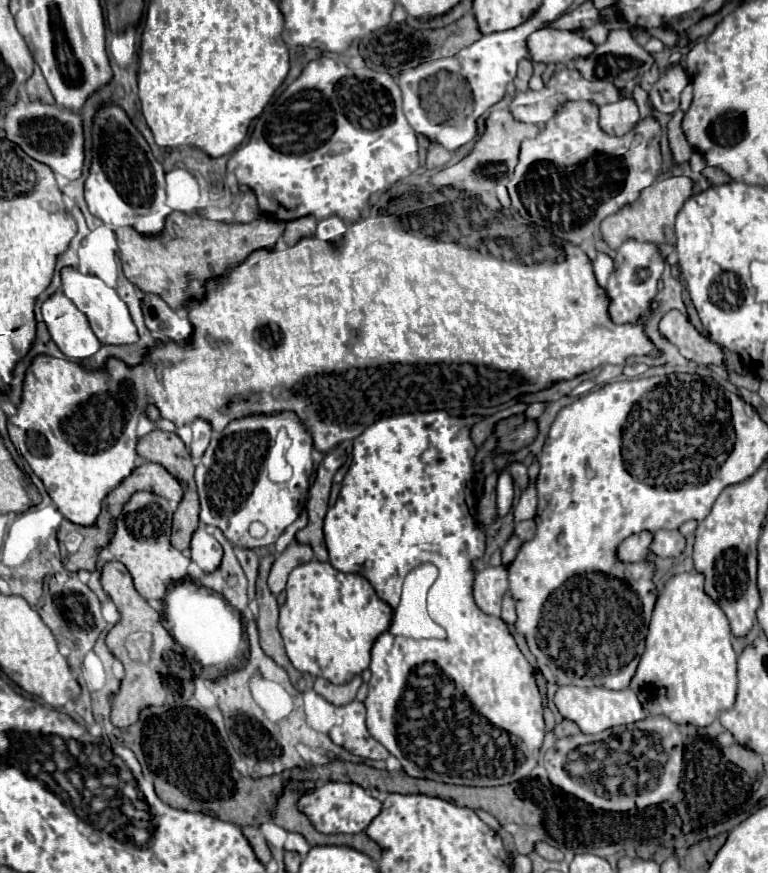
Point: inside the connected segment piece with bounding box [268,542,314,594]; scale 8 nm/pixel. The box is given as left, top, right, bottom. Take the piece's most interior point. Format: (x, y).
(296, 554)

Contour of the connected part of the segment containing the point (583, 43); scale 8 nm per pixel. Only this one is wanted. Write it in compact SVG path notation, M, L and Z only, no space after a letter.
M542 28L530 34L530 56L536 62L556 62L556 64L570 64L576 62L580 56L586 58L594 52L596 44L584 38L580 32L570 30L556 30L556 28Z

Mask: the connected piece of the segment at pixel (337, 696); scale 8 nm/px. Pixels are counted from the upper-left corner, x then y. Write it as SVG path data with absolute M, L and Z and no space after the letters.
M354 676L350 682L344 682L344 684L332 684L326 678L316 678L314 690L320 696L324 696L328 702L332 702L334 706L342 706L342 704L352 702L356 698L360 684L362 684L360 676Z

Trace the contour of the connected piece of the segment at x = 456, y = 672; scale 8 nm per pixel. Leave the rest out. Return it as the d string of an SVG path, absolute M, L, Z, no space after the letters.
M436 410L436 412L418 412L418 414L400 414L400 416L390 416L390 418L382 418L378 422L374 422L372 426L368 426L356 440L354 440L354 450L352 450L352 466L350 470L354 470L354 474L346 474L342 480L342 490L340 496L336 500L336 504L328 510L326 514L326 522L324 522L324 534L326 534L326 546L330 552L330 564L340 570L340 572L358 572L360 576L364 576L376 590L376 594L390 604L395 609L400 602L402 593L402 584L404 578L418 566L422 564L434 564L438 568L438 580L432 586L432 592L428 594L428 612L434 618L434 622L438 622L444 630L446 630L446 638L444 640L414 640L414 638L404 638L404 636L394 636L390 632L384 632L382 636L378 636L378 640L374 642L372 648L372 662L370 662L370 670L372 670L372 678L370 678L370 690L368 696L364 700L366 706L366 726L371 736L374 736L392 756L396 756L402 764L402 768L406 770L408 776L414 778L426 778L426 780L436 780L436 782L444 782L444 784L464 784L464 786L500 786L500 784L510 784L510 782L518 782L522 778L526 778L530 774L530 770L538 764L538 754L540 754L540 746L544 740L544 718L542 718L542 694L536 686L534 680L534 670L528 664L528 660L524 658L524 654L520 652L520 648L516 646L516 640L512 638L506 622L502 618L496 616L488 616L484 614L474 598L472 598L472 578L474 578L474 570L472 570L472 561L481 558L486 548L486 536L484 532L478 530L478 522L476 522L476 498L474 498L474 470L472 470L472 458L476 454L476 446L470 440L470 424L474 424L476 418L460 418L460 416L450 416L444 410Z

